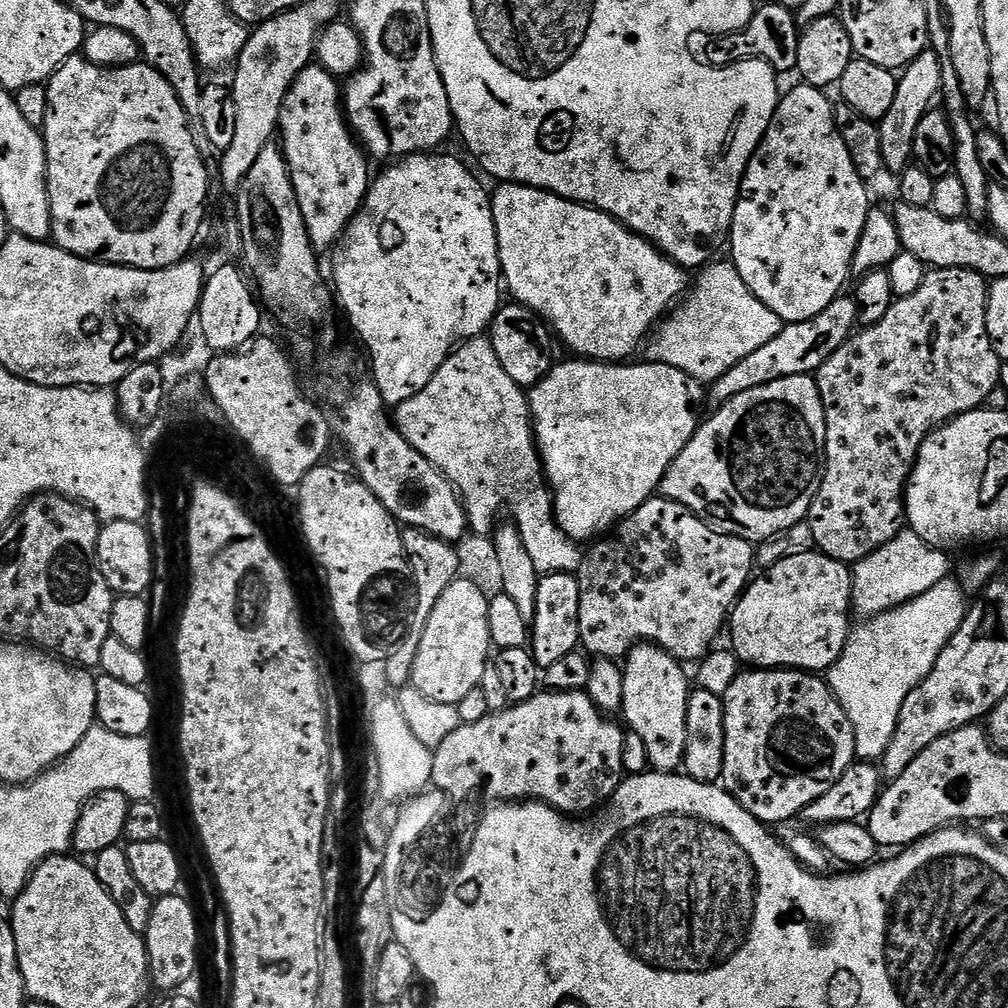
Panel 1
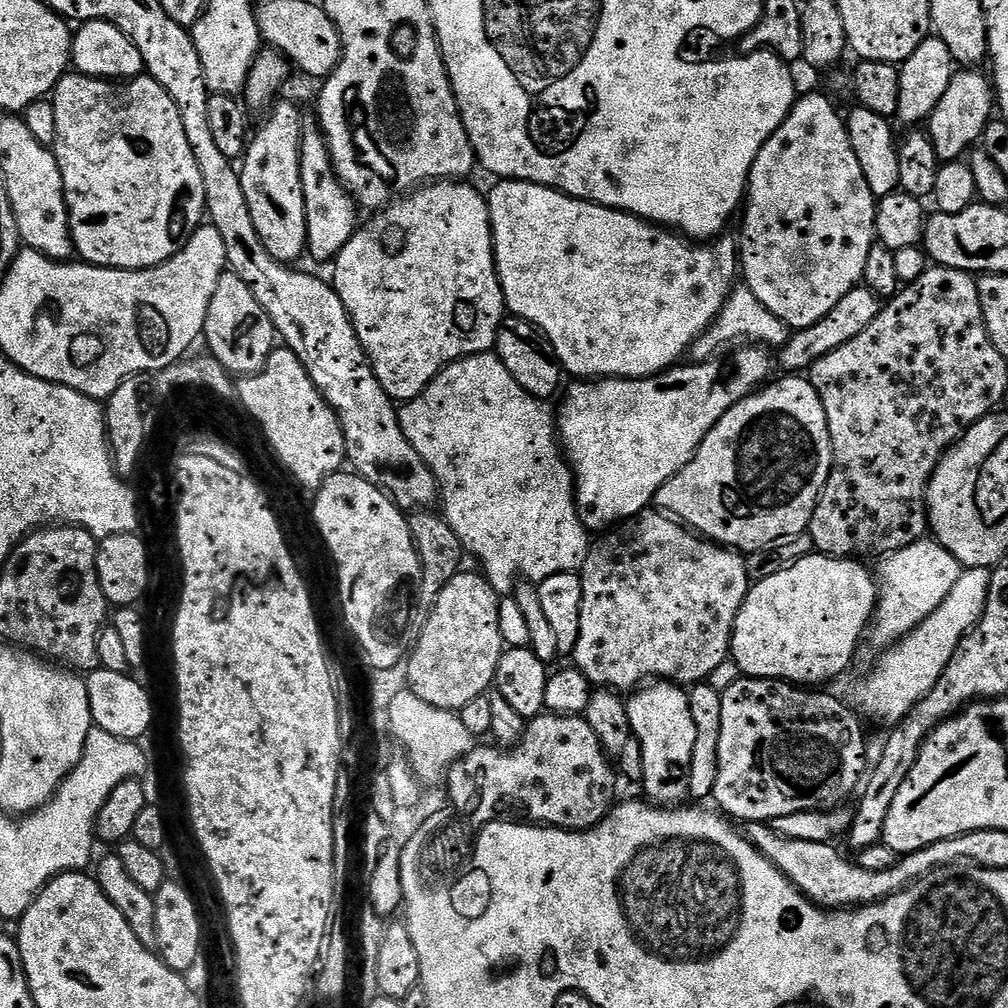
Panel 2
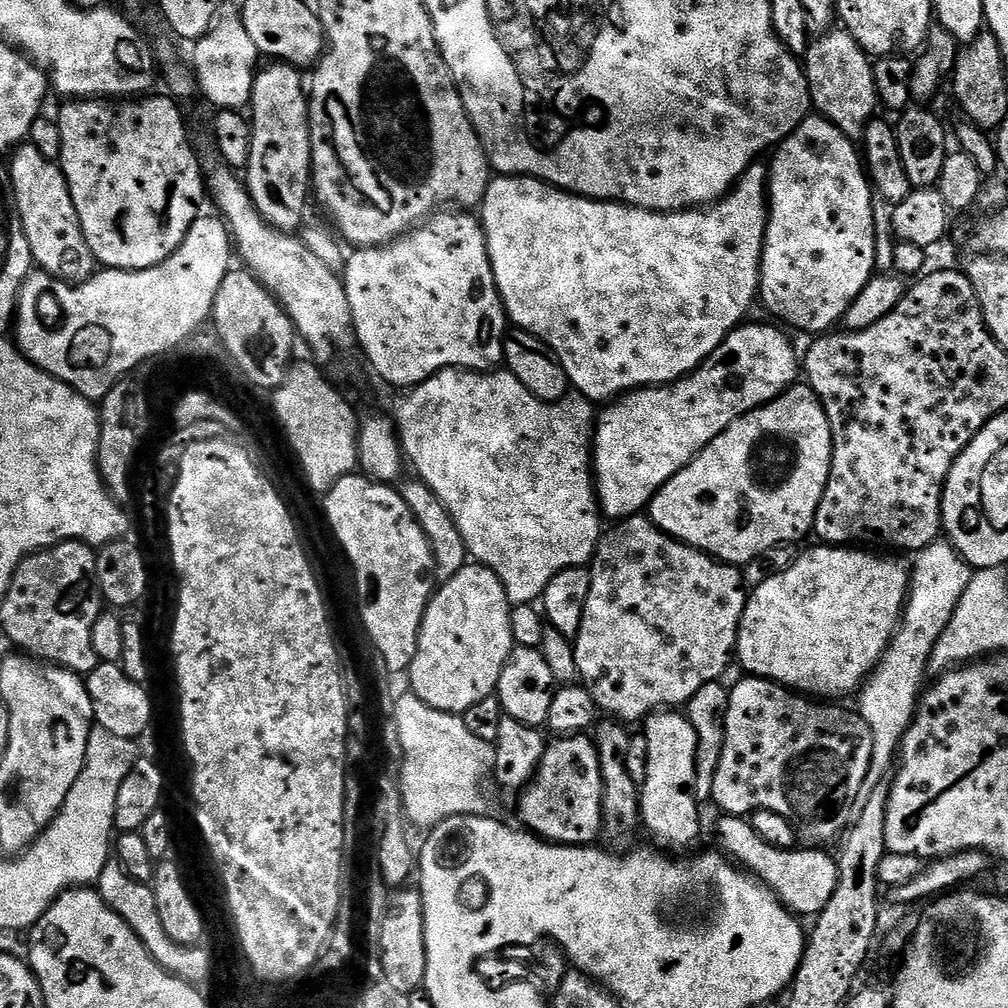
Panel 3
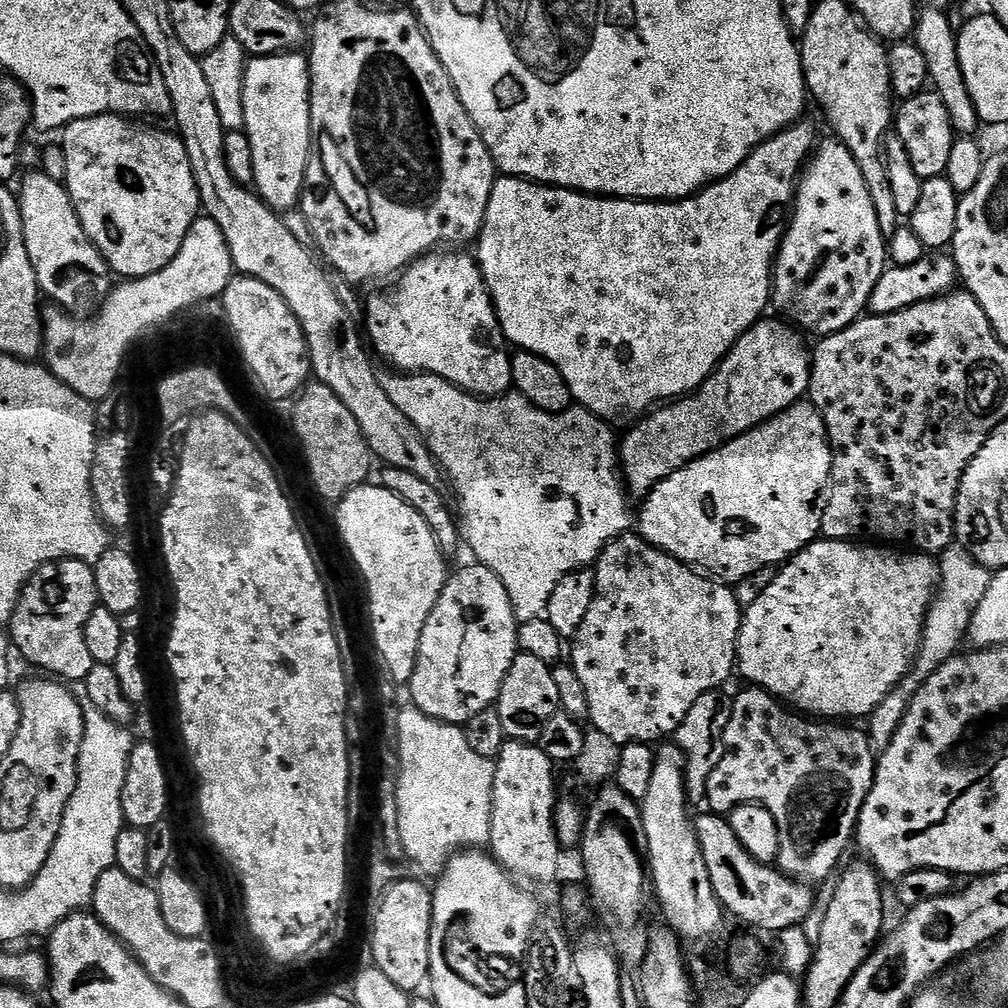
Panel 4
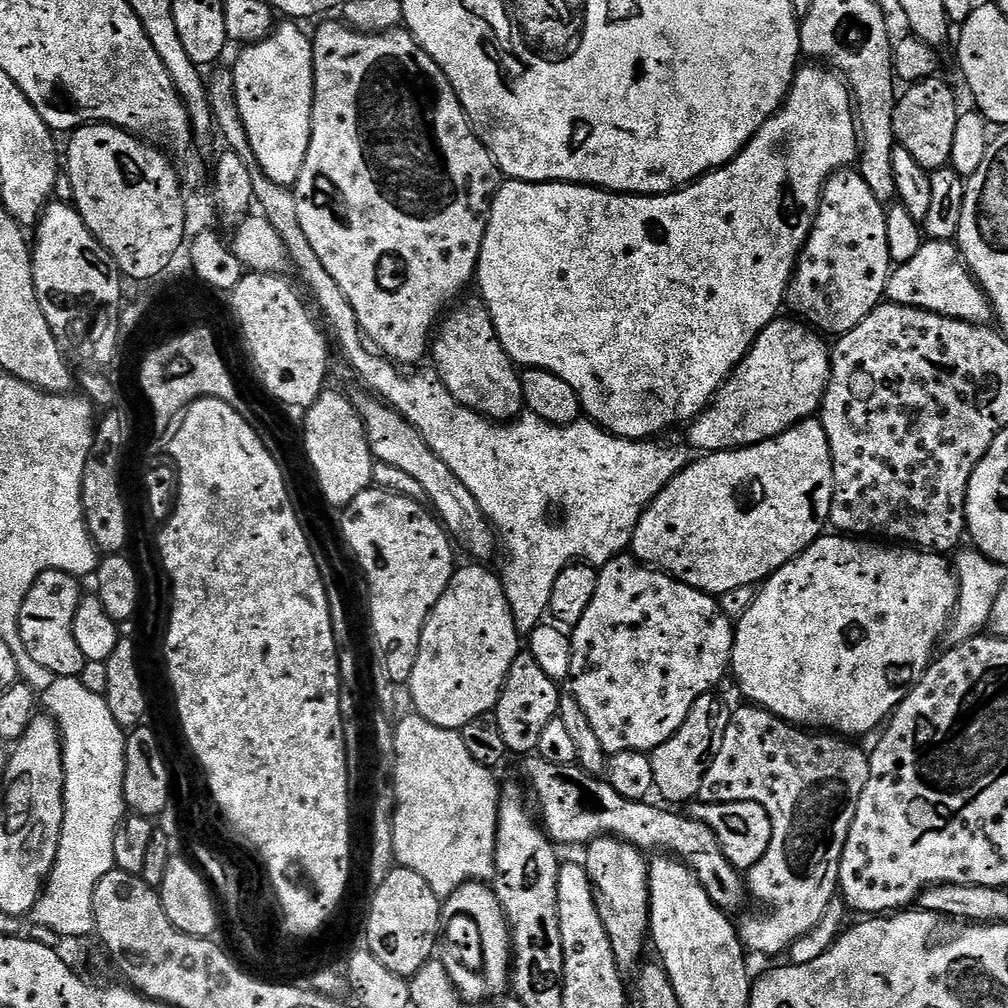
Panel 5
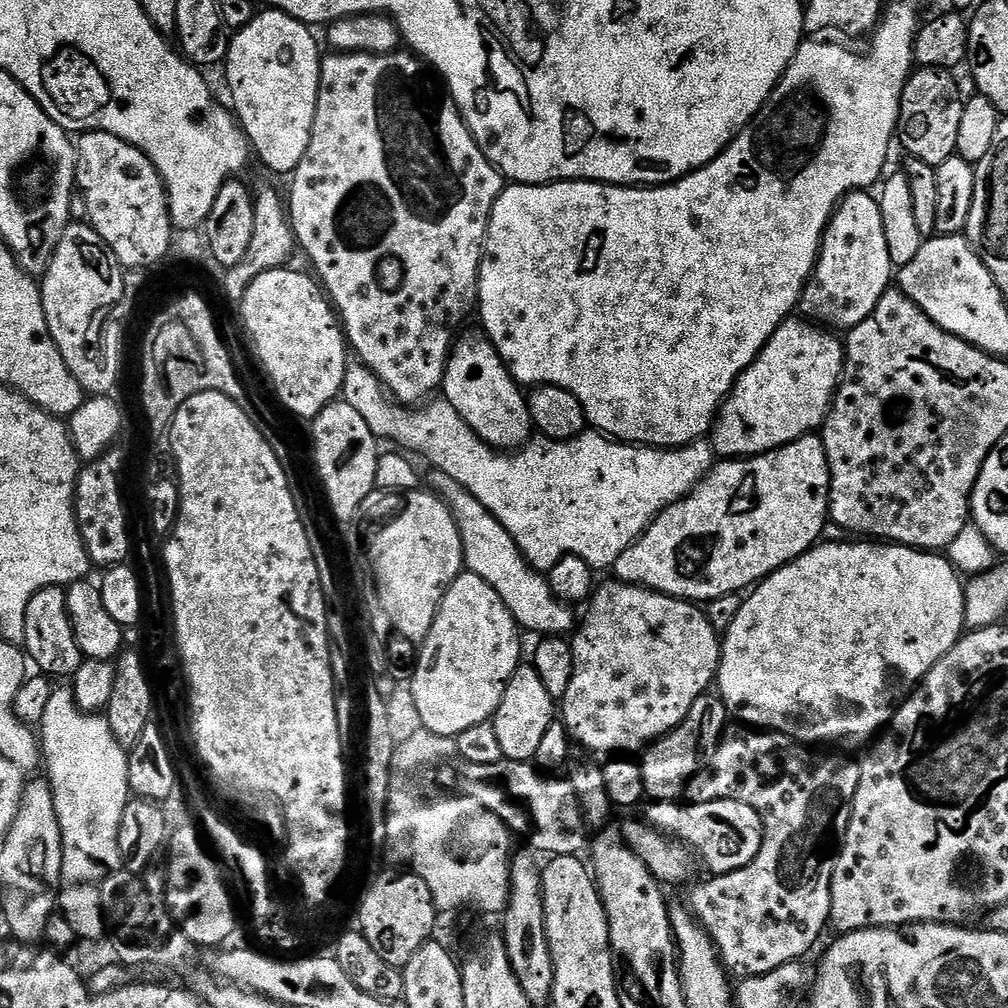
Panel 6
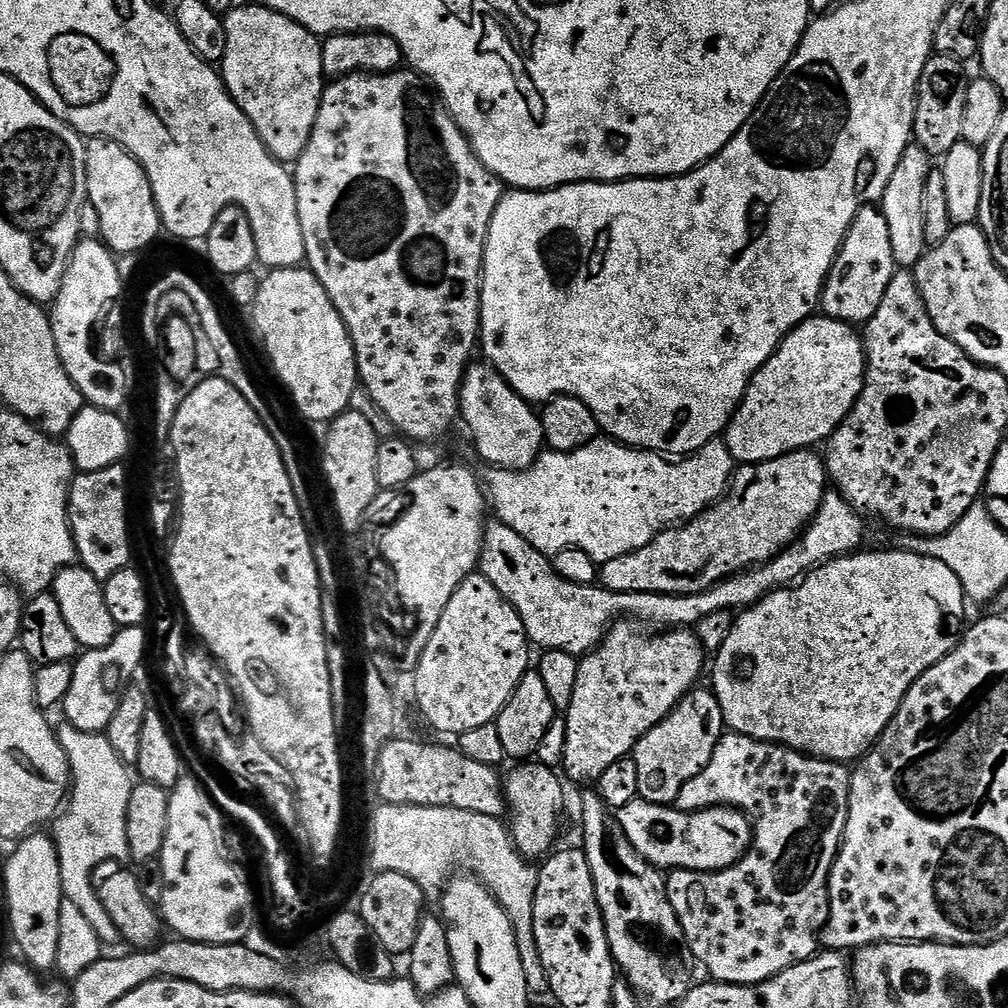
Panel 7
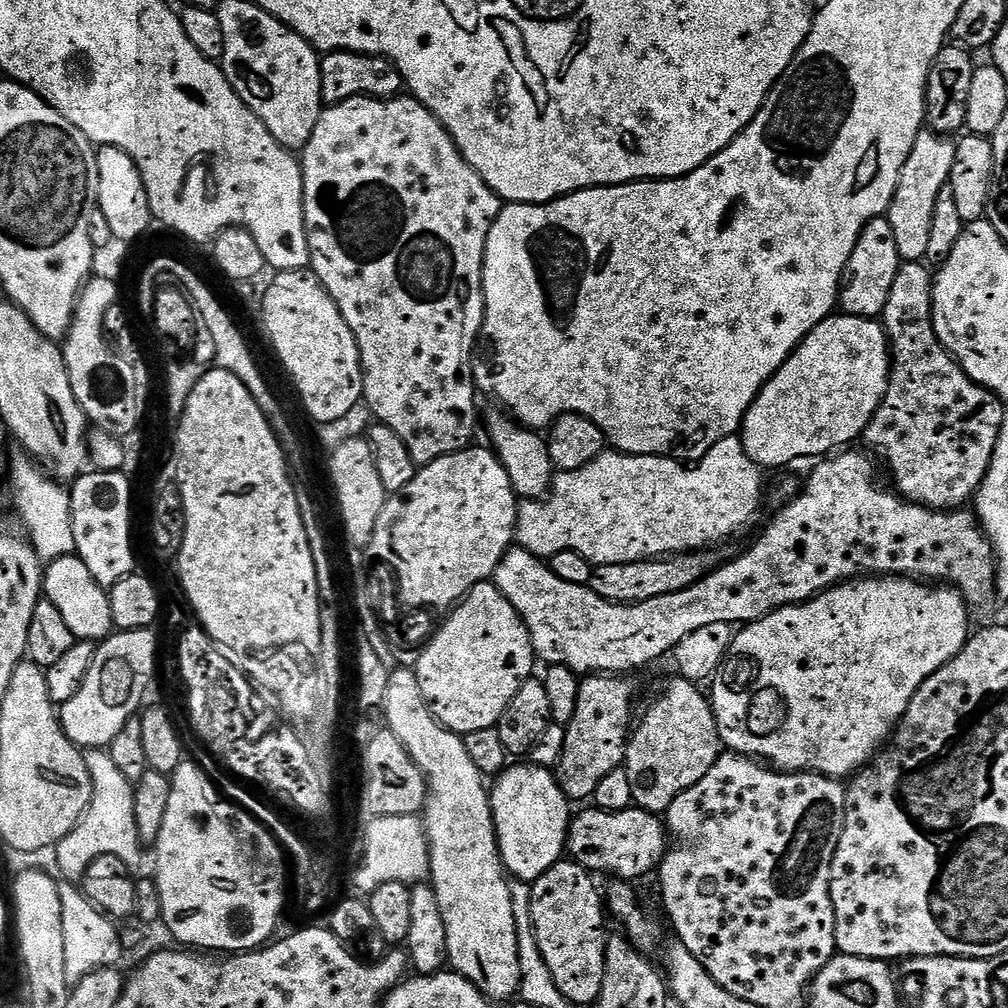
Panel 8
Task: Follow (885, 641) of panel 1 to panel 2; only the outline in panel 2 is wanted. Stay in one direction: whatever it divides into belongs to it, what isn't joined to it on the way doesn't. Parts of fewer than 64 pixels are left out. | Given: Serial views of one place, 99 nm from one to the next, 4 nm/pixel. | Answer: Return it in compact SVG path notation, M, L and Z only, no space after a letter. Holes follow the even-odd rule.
M987 568L961 571L958 583L950 594L946 594L946 602L942 602L942 606L938 606L938 610L934 610L934 614L923 620L910 635L879 653L877 660L880 661L873 666L872 673L860 688L860 704L864 707L865 717L873 716L876 720L885 720L888 726L895 726L919 700L934 690L938 678L942 678L942 670L946 670L954 656L954 650L958 650L965 634L980 621L991 577Z

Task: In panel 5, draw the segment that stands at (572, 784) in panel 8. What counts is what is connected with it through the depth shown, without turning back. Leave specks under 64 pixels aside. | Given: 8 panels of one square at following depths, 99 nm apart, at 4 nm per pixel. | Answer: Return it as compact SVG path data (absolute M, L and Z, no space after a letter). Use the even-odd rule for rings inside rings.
M621 554L599 565L596 577L598 586L594 599L586 614L582 614L582 622L574 625L570 632L570 695L582 706L582 714L586 714L604 752L651 754L686 722L694 702L709 695L715 689L712 687L724 675L729 675L734 620L720 609L721 601L717 597L641 564L631 554Z

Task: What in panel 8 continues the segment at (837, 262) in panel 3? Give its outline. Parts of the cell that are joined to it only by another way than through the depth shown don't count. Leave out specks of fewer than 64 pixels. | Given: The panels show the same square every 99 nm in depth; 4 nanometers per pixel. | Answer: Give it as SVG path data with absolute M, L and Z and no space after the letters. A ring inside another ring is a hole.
M887 215L875 216L862 230L854 254L850 254L850 262L844 267L838 297L839 311L846 316L879 317L886 306L886 298L890 298L890 286L894 286L901 263L898 242L894 242L894 230L890 230Z

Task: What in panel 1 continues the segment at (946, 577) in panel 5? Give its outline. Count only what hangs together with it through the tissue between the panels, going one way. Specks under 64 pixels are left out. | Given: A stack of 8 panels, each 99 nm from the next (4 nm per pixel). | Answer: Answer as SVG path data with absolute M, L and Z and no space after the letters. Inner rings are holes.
M819 550L811 551L782 557L761 576L759 573L744 589L736 607L730 613L730 648L736 653L737 661L744 663L745 660L748 663L745 665L753 669L794 668L813 674L827 673L834 666L834 662L838 662L850 635L848 612L850 616L852 568L840 560L825 556Z

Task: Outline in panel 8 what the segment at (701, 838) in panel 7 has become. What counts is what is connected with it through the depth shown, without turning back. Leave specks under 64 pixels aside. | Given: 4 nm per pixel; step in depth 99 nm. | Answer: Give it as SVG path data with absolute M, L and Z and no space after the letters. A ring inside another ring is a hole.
M589 806L585 812L577 811L568 825L567 855L593 874L613 872L624 880L644 876L659 865L669 847L665 821L645 808L633 806L621 812L603 812L601 808Z

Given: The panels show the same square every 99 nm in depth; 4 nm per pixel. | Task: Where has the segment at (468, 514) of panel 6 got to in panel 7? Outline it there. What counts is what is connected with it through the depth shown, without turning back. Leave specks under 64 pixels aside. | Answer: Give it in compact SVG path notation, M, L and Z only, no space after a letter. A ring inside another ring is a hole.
M825 491L820 511L816 513L812 523L804 529L799 538L793 540L773 560L735 576L729 576L727 580L715 584L713 588L689 596L667 596L657 592L610 592L599 586L566 582L566 578L562 578L556 573L549 557L545 556L543 552L534 550L534 546L530 546L530 542L526 542L526 538L522 538L522 534L514 534L514 530L510 530L510 526L499 522L489 523L485 527L484 545L480 551L478 572L479 575L488 579L490 586L494 586L494 590L498 590L498 594L502 594L502 598L506 598L506 602L518 614L518 618L522 618L524 633L528 635L529 641L535 647L537 644L540 650L550 652L562 650L566 654L579 658L597 648L600 641L608 635L610 626L615 625L621 618L627 618L632 622L641 620L642 623L649 624L652 630L688 630L696 626L692 624L700 624L707 616L716 616L719 612L726 611L727 608L736 608L735 610L750 608L762 597L775 592L776 589L787 588L803 580L819 564L825 564L826 561L833 560L835 556L846 556L861 551L865 547L864 524L866 524L865 517L855 512L840 497L839 492Z

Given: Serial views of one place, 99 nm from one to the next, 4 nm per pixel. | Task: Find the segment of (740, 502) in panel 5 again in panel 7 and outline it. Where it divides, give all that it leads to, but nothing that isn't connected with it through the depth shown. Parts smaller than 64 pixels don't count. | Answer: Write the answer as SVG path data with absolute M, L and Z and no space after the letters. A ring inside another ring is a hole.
M805 450L761 464L739 465L724 499L701 516L659 532L642 550L599 565L599 587L610 592L689 596L773 560L803 533L820 511L830 481L825 461L816 454Z

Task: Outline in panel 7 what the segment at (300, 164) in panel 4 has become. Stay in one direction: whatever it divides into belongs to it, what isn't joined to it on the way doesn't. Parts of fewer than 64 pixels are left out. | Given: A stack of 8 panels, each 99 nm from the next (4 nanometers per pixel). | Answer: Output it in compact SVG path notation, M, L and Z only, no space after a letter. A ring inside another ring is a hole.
M233 7L223 17L226 30L226 54L222 61L222 79L236 105L243 110L248 123L254 126L258 138L264 143L264 149L285 166L295 165L302 150L310 142L314 122L322 102L326 87L326 77L322 70L322 40L298 22L294 22L281 12L271 12L269 8Z

